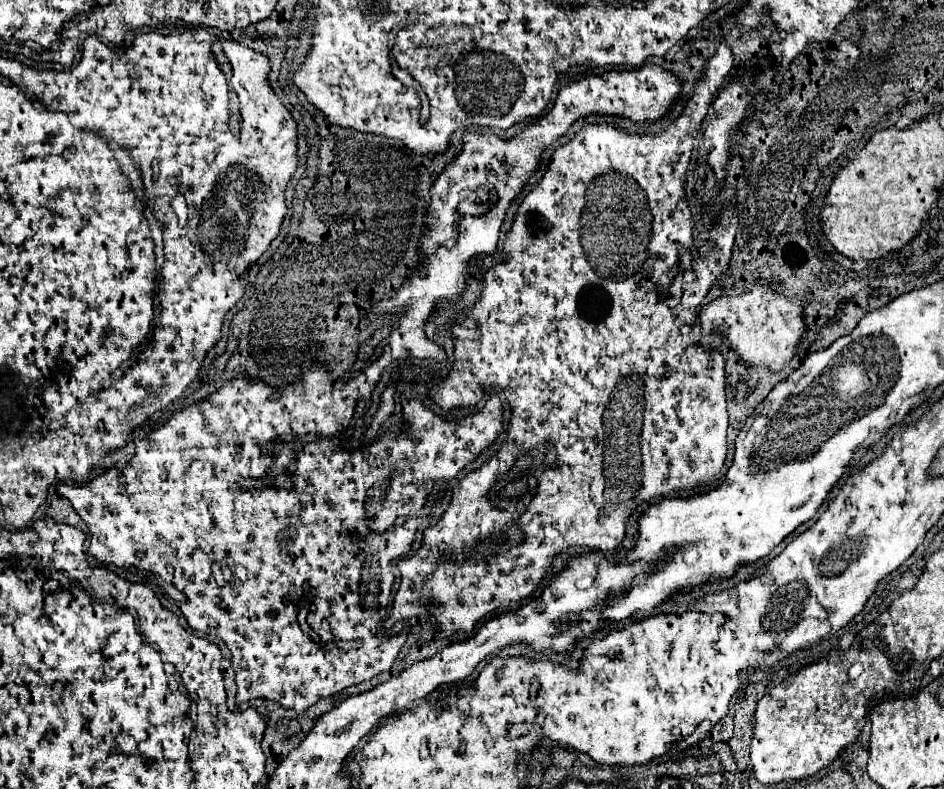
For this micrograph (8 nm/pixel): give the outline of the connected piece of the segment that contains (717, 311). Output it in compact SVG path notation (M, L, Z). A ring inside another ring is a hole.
M758 279L750 291L742 293L736 299L730 297L714 299L710 305L702 308L695 324L701 327L701 337L708 333L716 333L722 340L729 341L733 349L738 349L740 357L747 364L780 371L782 365L797 353L798 343L802 341L804 335L802 309L804 301L796 297L788 299L784 295L778 295L770 289L768 283Z

